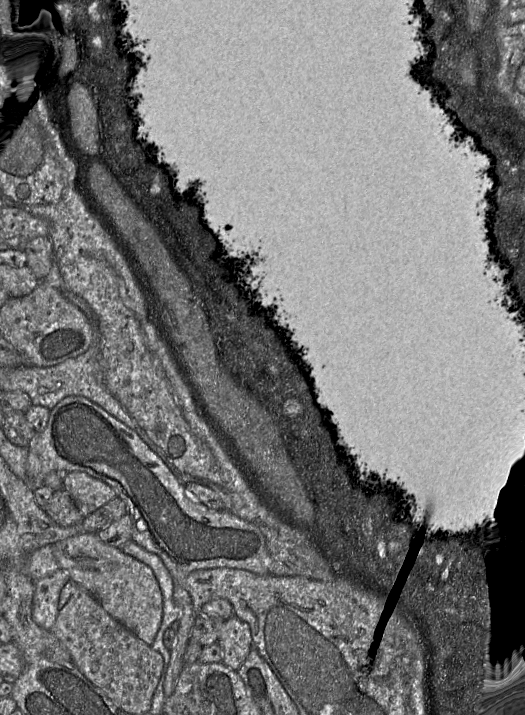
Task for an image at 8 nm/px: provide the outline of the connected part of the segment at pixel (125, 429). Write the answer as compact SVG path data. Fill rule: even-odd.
M67 396L50 409L49 420L44 431L36 434L28 447L24 481L30 489L34 491L42 486L45 476L57 471L85 472L113 487L117 492L117 497L127 505L127 514L133 525L131 540L159 555L168 568L174 584L173 599L181 610L181 618L178 620L179 627L170 651L170 662L164 681L164 695L165 697L171 696L183 669L183 656L195 621L192 600L184 588L185 579L191 572L214 568L242 569L260 576L268 575L270 556L265 536L256 525L241 519L230 511L215 510L197 502L186 491L185 485L133 429L83 396Z

